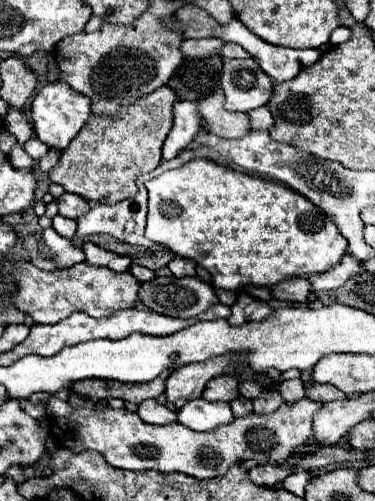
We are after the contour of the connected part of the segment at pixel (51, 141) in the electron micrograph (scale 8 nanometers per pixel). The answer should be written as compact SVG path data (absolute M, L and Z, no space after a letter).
M56 81L56 83L46 85L44 89L40 89L36 93L36 97L32 99L32 105L30 105L36 137L52 149L60 149L60 151L66 149L70 145L70 141L78 135L78 131L86 125L91 112L90 105L89 97L84 97L84 95L72 91L66 83Z

